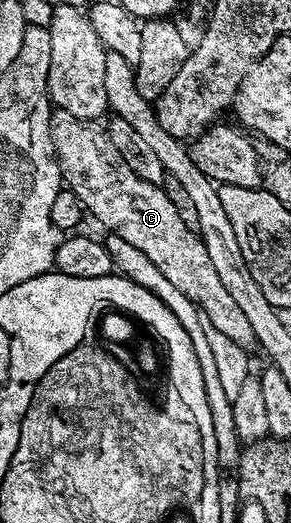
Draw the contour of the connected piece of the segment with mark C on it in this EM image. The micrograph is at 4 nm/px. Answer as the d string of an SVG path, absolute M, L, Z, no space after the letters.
M85 116L73 117L77 118L71 119L55 134L64 185L77 195L77 201L88 213L90 210L97 217L99 225L106 226L109 234L117 234L127 240L127 244L135 244L135 248L139 248L139 252L143 252L143 256L147 256L187 300L197 305L206 322L215 324L227 340L252 347L251 324L227 288L223 288L223 280L219 280L219 272L215 272L211 256L207 256L200 233L191 231L179 220L174 204L161 186L136 175L117 147L114 135L97 123L100 121Z

